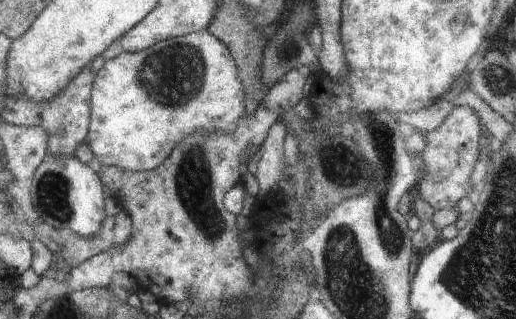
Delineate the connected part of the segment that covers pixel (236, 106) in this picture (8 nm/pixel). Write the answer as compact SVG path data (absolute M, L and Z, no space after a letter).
M207 28L187 36L159 41L156 45L139 52L122 52L118 57L103 61L97 65L95 78L96 89L91 89L92 133L88 133L88 147L101 166L118 166L132 172L147 173L156 169L182 139L198 130L208 130L211 133L212 130L220 128L225 133L231 133L237 121L242 117L242 113L244 113L244 91L242 91L242 81L239 78L238 68L235 69L230 55L228 55L228 49L224 47L223 42L214 37Z

